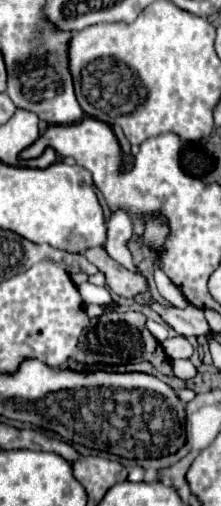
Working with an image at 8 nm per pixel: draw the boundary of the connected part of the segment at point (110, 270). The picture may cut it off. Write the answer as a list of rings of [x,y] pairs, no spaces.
[[[92,247],[92,249],[86,249],[82,253],[88,261],[92,261],[104,275],[106,275],[106,285],[122,295],[122,297],[134,297],[138,293],[146,293],[148,287],[146,287],[146,279],[124,269],[122,265],[118,265],[102,247]]]

